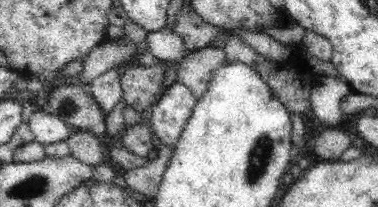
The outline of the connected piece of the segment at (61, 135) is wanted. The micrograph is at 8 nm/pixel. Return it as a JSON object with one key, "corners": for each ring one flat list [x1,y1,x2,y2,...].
{"corners":[[43,109,35,110,30,115,27,125,33,132,34,140,43,145,67,140,71,133,71,127,60,117,47,113]]}

